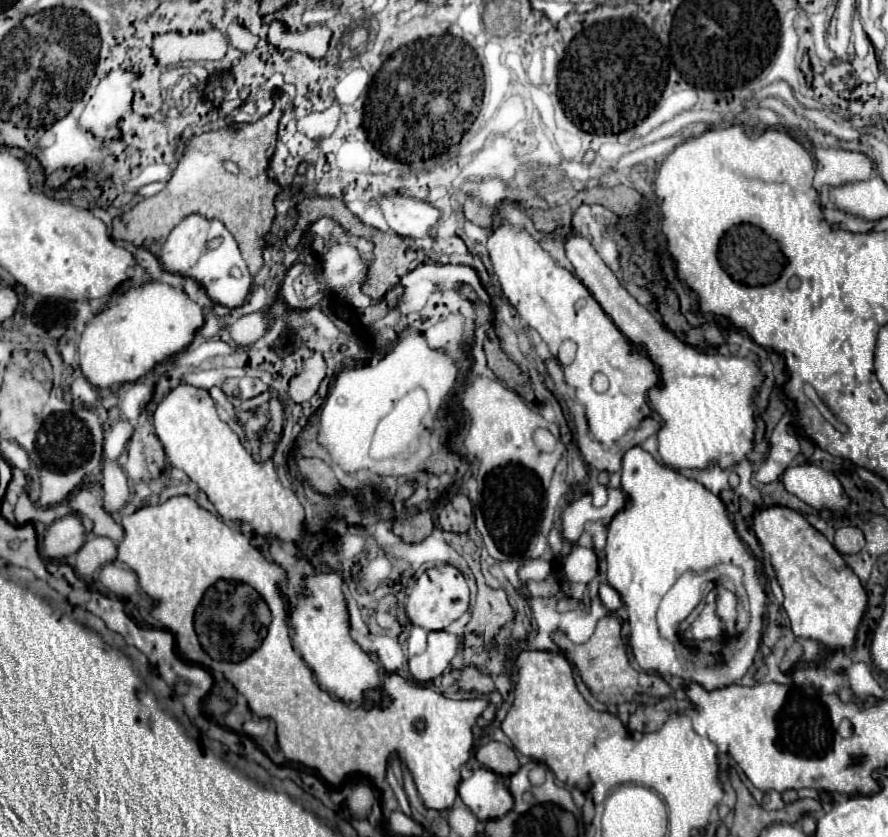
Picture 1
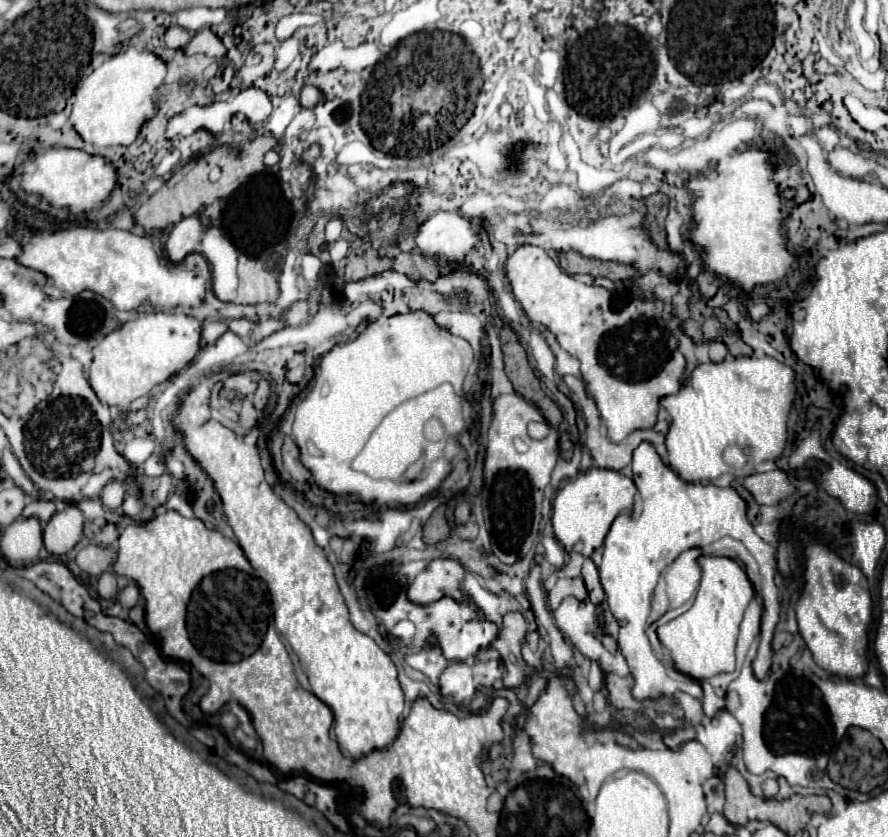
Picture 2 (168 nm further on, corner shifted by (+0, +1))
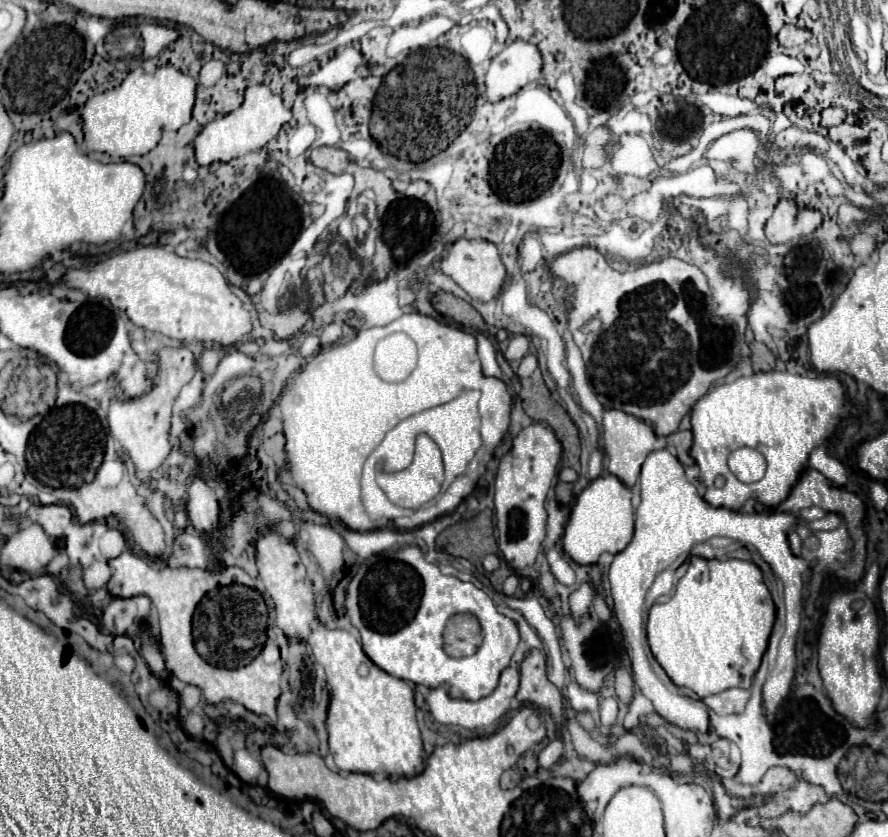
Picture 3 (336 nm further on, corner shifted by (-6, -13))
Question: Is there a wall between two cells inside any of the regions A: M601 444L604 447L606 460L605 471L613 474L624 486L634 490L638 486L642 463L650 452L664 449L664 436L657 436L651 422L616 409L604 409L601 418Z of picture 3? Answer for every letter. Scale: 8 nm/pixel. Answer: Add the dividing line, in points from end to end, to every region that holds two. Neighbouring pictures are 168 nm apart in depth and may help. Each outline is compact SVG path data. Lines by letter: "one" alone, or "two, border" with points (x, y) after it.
A: one

